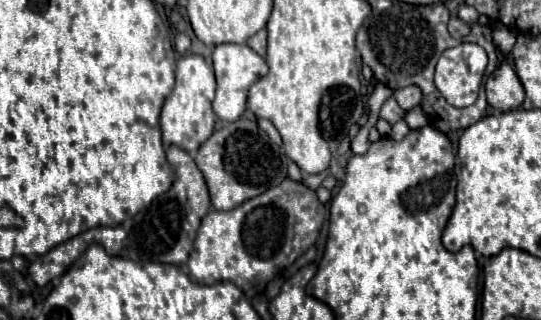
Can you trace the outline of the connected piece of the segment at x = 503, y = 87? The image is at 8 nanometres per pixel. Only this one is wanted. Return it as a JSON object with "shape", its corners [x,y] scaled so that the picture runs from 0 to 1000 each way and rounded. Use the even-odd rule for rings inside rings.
{"shape":[[[930,194],[896,256],[896,294],[904,331],[937,350],[963,331],[970,306],[970,281],[963,250],[956,244],[950,209],[945,213],[937,194]]]}

